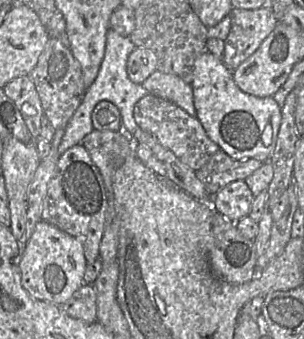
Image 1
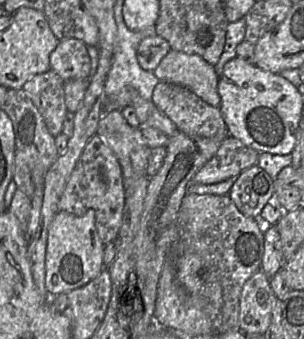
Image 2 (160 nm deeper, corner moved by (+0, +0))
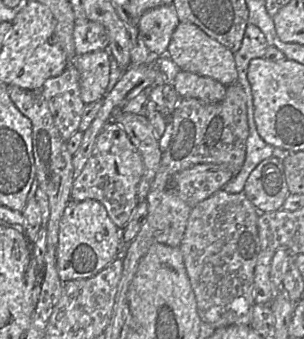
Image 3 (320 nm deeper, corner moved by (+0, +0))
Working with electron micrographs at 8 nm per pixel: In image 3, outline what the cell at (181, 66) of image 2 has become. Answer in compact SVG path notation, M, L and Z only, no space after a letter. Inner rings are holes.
M179 22L165 55L181 71L188 71L212 78L226 87L237 81L238 70L235 63L235 53L209 37L199 27L190 22Z

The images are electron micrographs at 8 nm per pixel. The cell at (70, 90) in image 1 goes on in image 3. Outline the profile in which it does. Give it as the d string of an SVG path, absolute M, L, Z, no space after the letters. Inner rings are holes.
M76 19L73 30L73 42L76 56L106 50L109 44L108 34L103 25L87 19Z

